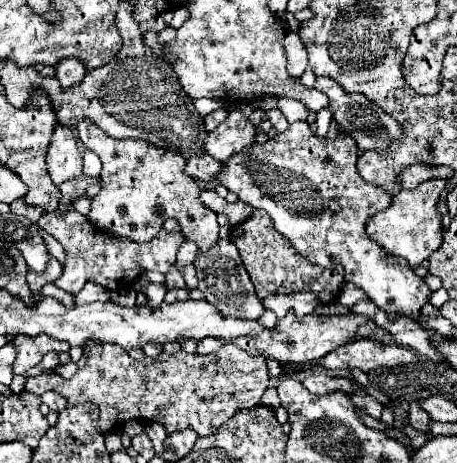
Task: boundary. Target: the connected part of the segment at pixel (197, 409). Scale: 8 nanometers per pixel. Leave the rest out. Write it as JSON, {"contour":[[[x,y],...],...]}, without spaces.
{"contour":[[[90,341],[84,347],[88,347],[86,365],[78,369],[72,379],[40,373],[30,377],[24,389],[38,395],[54,391],[68,401],[68,407],[86,401],[96,403],[100,409],[98,423],[102,433],[132,419],[150,421],[164,409],[166,415],[162,415],[158,423],[162,423],[168,433],[190,427],[198,435],[212,435],[238,409],[256,407],[270,381],[266,359],[262,355],[250,355],[232,343],[226,343],[210,355],[180,351],[176,355],[160,353],[144,359],[132,359],[120,345]]]}

